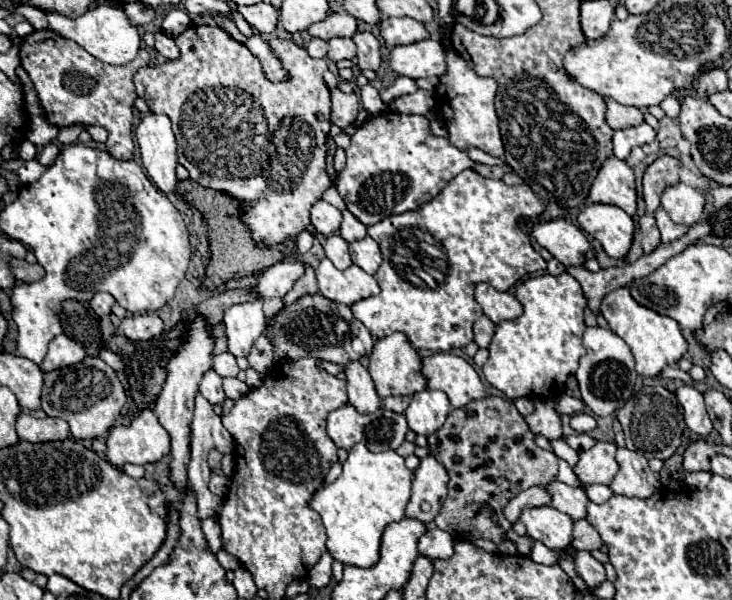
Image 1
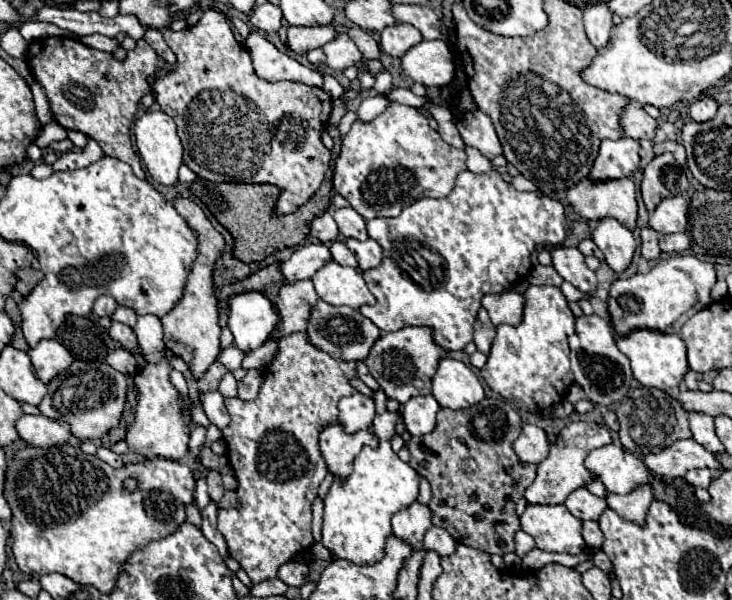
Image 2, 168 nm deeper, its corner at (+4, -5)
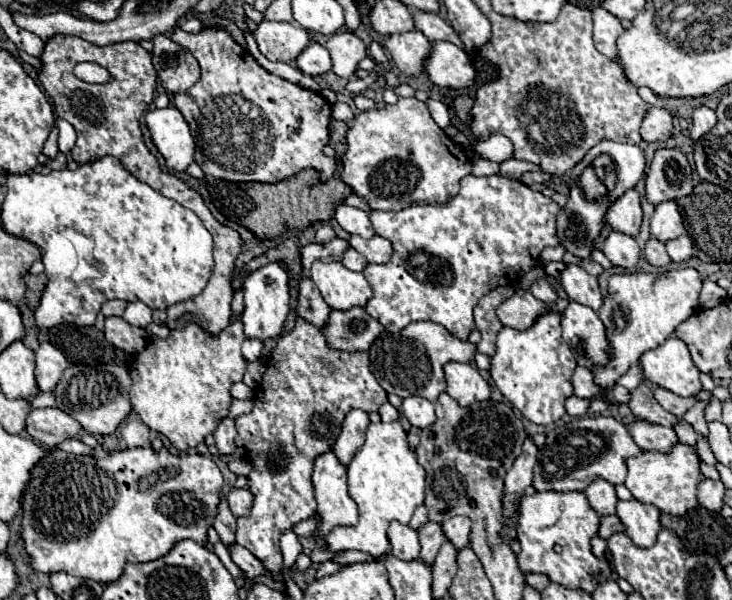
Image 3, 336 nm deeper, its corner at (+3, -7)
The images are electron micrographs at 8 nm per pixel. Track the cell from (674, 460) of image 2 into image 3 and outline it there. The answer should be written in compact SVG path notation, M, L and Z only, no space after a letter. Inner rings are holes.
M645 421L631 423L629 433L643 451L669 453L679 443L673 429L667 429L667 427L661 427L661 425L647 425Z

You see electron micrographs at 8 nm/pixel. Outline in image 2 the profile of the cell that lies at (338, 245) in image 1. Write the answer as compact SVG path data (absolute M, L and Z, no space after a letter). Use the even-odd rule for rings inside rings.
M334 241L334 243L330 245L330 251L332 251L332 257L334 257L336 263L340 263L340 265L348 265L348 267L356 267L356 269L358 269L358 261L356 261L354 253L352 253L344 243Z

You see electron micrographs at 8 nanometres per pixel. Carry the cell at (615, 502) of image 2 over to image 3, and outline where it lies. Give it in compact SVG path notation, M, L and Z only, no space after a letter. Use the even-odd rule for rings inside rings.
M637 499L617 501L617 517L635 545L651 547L655 543L655 537L661 529L659 509L655 505L641 503Z

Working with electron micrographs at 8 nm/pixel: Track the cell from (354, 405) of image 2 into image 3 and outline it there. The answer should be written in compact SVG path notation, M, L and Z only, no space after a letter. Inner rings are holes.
M353 409L347 413L337 443L333 447L335 455L339 457L339 461L343 461L343 465L351 463L355 449L363 443L363 433L367 431L367 425L369 425L369 415L365 411Z

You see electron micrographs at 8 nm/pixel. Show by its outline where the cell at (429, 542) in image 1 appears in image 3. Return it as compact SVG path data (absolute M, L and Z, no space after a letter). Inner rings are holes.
M451 517L447 521L441 523L445 537L451 541L451 545L455 549L463 549L469 545L469 527L471 523L467 521L467 517Z

